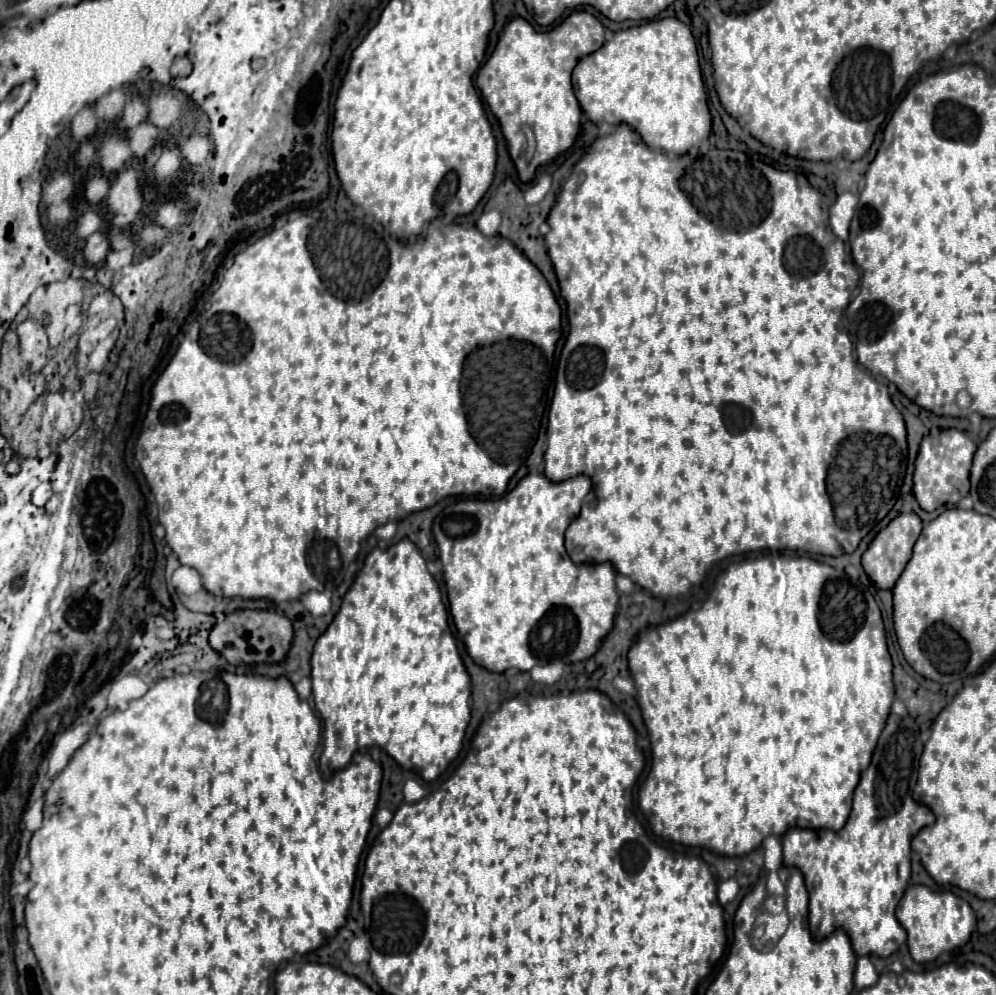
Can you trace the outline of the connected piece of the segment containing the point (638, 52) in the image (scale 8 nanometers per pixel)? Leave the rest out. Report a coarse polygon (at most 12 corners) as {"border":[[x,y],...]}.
{"border":[[677,18],[579,58],[591,122],[679,156],[711,136],[695,38]]}

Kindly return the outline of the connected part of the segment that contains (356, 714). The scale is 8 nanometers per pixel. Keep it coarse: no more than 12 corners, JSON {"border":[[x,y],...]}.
{"border":[[373,548],[311,656],[319,768],[435,780],[471,682],[437,582]]}

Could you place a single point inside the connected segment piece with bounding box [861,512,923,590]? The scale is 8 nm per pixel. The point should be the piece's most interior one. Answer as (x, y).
(884, 560)

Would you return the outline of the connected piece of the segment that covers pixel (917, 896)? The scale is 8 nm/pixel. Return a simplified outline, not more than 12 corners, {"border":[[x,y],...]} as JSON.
{"border":[[907,886],[895,916],[915,962],[967,944],[975,912],[949,890]]}

